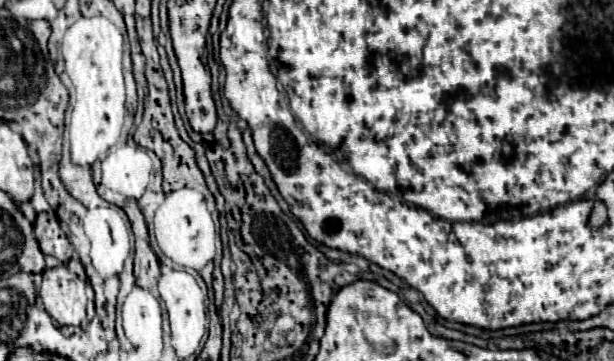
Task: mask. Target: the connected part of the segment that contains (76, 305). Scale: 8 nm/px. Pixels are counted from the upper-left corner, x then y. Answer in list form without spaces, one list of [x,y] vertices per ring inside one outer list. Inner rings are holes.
[[[66,265],[44,269],[40,297],[58,325],[80,325],[86,319],[86,283]]]

